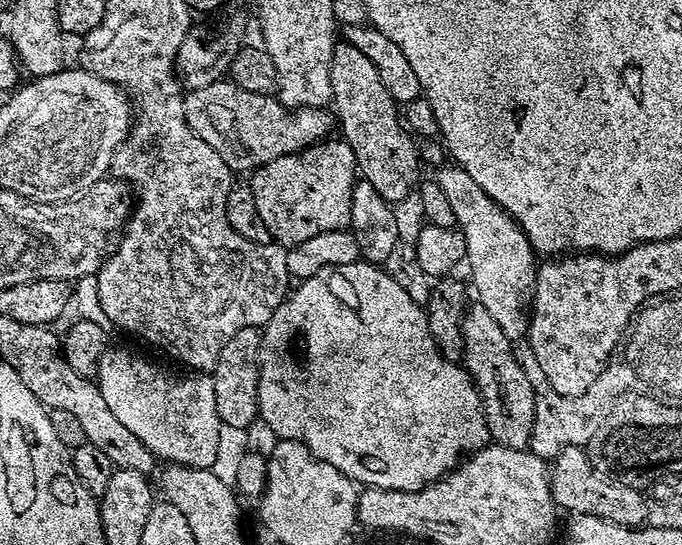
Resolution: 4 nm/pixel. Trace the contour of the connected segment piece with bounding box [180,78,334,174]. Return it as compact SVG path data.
M230 78L212 80L190 91L187 89L180 105L190 128L213 147L233 173L255 171L274 158L288 156L319 143L329 135L328 130L334 124L327 109L291 108L273 95L250 91Z

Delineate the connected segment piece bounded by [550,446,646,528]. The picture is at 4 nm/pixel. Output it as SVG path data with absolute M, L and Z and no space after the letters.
M568 446L559 452L550 468L552 499L557 505L563 511L565 508L565 513L568 514L594 515L610 523L627 525L629 528L641 527L646 520L646 508L643 503L639 504L639 494L628 484L613 484L601 480L592 471L587 451L583 447L574 447L578 446Z

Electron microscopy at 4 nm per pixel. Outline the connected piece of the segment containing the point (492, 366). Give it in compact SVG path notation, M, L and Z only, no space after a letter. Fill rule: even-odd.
M478 302L465 307L460 319L460 350L462 366L480 395L480 413L488 427L489 437L503 448L527 449L532 439L532 423L535 421L535 394L530 381L518 366L517 353L512 352L513 341L502 334L498 322L490 310Z

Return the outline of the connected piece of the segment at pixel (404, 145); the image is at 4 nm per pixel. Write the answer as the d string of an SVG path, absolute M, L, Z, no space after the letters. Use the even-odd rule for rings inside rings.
M347 42L337 43L330 62L330 86L332 87L331 103L336 104L334 120L338 128L340 124L339 135L348 143L350 150L354 150L359 175L366 182L370 182L378 194L389 202L406 198L406 194L417 187L416 171L422 168L421 153L402 123L402 112L396 100L390 94L390 90L386 90L378 70L374 70L374 62L370 62L370 58L366 58L366 54L358 50L358 46Z

